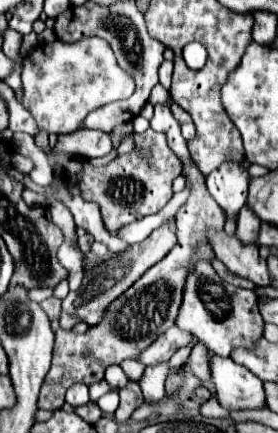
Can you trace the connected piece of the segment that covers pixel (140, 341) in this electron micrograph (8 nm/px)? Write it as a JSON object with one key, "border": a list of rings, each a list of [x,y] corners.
{"border":[[[188,165],[184,167],[184,177],[192,181],[192,193],[176,213],[176,237],[178,237],[176,247],[162,261],[150,267],[130,289],[126,289],[126,293],[122,293],[122,297],[118,297],[114,305],[110,305],[102,323],[90,327],[82,335],[76,331],[66,331],[62,327],[56,329],[52,367],[40,389],[38,399],[40,409],[48,411],[60,409],[64,405],[64,393],[70,385],[74,383],[92,385],[100,381],[108,365],[122,363],[124,359],[136,359],[138,353],[146,349],[146,345],[150,345],[150,341],[154,341],[160,333],[164,333],[174,325],[182,305],[188,273],[194,269],[196,261],[204,259],[210,263],[214,259],[214,251],[206,231],[210,227],[220,231],[226,219],[220,205],[210,197],[210,193],[206,193],[204,175],[198,173],[196,167]]]}

